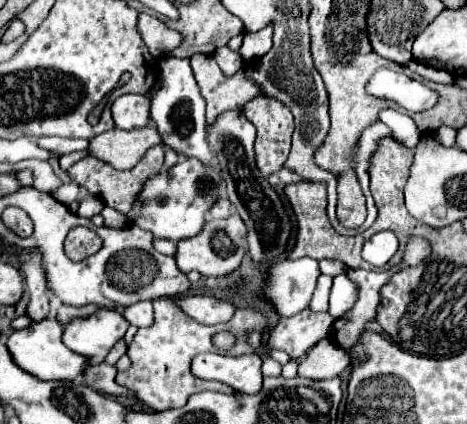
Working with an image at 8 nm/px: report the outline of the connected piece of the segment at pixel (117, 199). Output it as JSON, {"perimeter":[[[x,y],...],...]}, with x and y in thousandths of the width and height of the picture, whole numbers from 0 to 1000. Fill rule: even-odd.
{"perimeter":[[[334,344],[334,349],[321,349],[321,354],[313,358],[313,368],[304,373],[304,382],[300,382],[291,396],[283,396],[283,401],[274,401],[274,406],[257,406],[257,401],[244,401],[236,387],[227,387],[227,382],[201,373],[201,368],[184,368],[184,373],[176,373],[171,382],[163,382],[163,387],[146,401],[146,410],[150,410],[150,420],[158,420],[171,439],[180,439],[193,458],[210,458],[210,467],[218,467],[227,486],[248,491],[248,495],[261,500],[261,505],[274,505],[278,491],[287,486],[287,476],[291,476],[291,467],[296,467],[304,439],[313,434],[313,420],[325,420],[330,410],[338,410],[338,406],[347,401],[347,377],[351,377],[351,354],[347,354],[343,344]]]}

